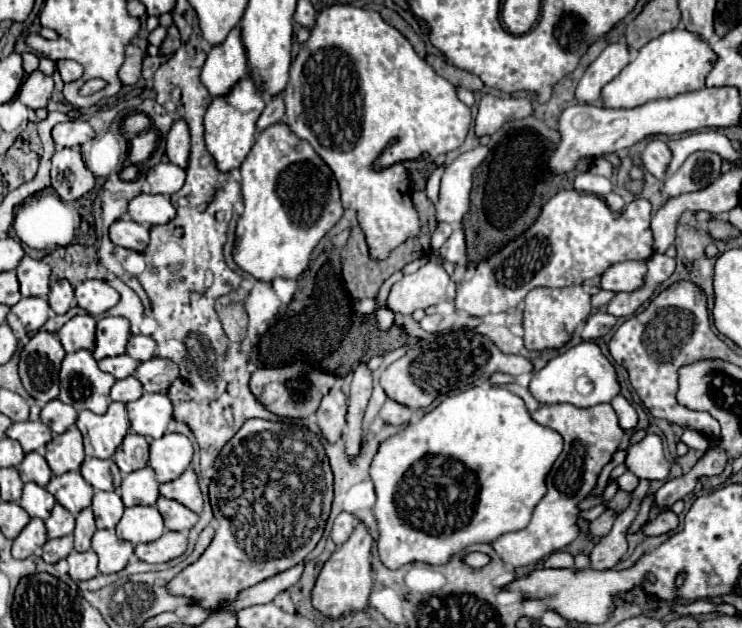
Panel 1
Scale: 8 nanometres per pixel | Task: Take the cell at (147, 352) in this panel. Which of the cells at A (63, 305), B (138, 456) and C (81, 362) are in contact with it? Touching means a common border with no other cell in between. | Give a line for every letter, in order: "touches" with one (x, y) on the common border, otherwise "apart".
A: apart
B: apart
C: apart

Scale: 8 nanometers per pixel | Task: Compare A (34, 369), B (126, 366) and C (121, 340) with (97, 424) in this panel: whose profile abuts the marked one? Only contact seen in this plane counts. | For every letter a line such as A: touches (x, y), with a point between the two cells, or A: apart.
A: apart
B: apart
C: apart

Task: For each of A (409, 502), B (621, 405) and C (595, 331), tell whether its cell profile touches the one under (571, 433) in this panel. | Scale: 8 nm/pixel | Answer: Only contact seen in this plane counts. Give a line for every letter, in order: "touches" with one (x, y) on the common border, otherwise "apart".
A: touches (545, 475)
B: touches (617, 417)
C: apart

